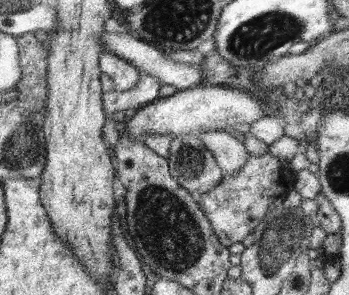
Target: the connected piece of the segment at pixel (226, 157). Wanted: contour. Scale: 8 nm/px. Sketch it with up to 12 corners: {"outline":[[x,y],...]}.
{"outline":[[201,132],[225,177],[249,160],[244,143],[226,132]]}

